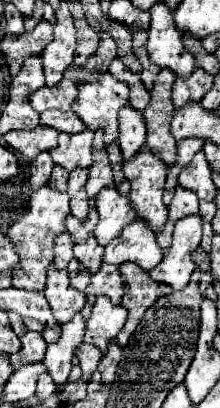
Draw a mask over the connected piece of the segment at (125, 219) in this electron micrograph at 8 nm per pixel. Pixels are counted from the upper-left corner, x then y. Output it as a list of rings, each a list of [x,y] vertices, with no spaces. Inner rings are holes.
[[[115,185],[103,187],[97,195],[99,225],[95,227],[95,239],[99,245],[109,243],[117,237],[125,223],[131,223],[137,217],[137,211],[131,207],[129,195],[123,195]]]

